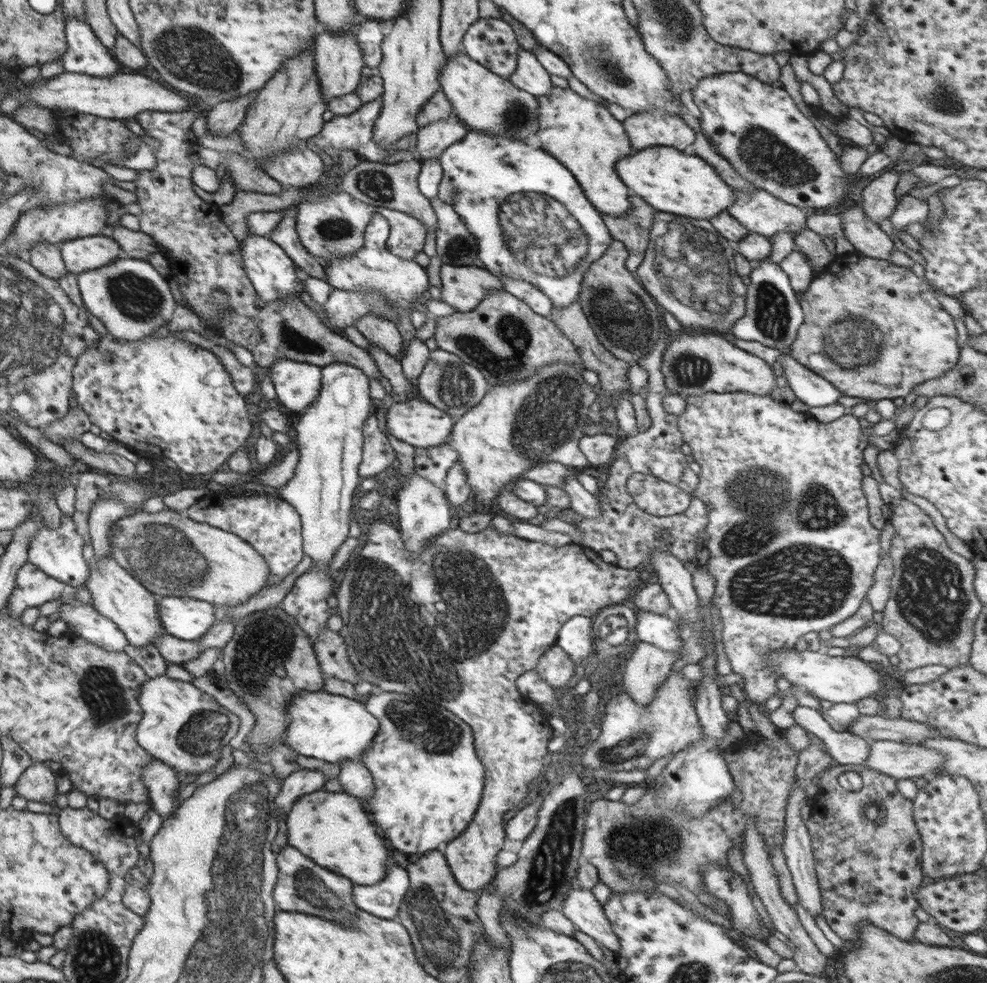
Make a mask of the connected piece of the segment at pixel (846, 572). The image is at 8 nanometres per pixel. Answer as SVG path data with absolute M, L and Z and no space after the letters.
M705 392L699 395L687 396L684 401L686 405L682 412L677 415L679 432L682 439L692 449L694 461L700 465L699 484L693 497L700 499L705 505L712 505L712 510L708 510L708 524L704 535L708 538L707 548L710 553L708 563L704 568L709 574L714 576L716 587L712 604L720 613L723 623L722 644L724 652L731 664L732 672L740 674L744 683L742 689L748 694L748 699L754 703L764 704L773 695L784 699L784 692L780 692L776 680L779 674L768 667L766 656L770 652L793 650L800 636L808 632L820 632L830 630L832 626L844 622L846 618L854 616L866 598L868 590L875 585L874 575L880 564L880 532L870 523L870 514L866 496L862 489L862 480L865 477L862 473L861 465L865 464L864 449L869 446L868 436L864 433L862 426L858 423L857 417L845 414L840 418L822 423L814 419L809 413L792 410L787 402L776 401L770 395L758 396L752 392Z

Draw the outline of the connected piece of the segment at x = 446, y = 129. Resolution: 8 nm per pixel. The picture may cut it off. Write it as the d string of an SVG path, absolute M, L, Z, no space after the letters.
M453 113L446 120L438 120L418 128L416 146L423 160L439 160L449 146L466 136L468 126Z

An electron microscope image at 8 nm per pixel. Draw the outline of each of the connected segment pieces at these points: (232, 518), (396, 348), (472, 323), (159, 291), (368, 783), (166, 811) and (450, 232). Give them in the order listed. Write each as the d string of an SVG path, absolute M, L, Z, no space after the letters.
M226 492L212 493L209 498L196 502L188 508L187 516L226 532L237 533L242 540L247 540L269 565L269 583L279 584L291 574L305 557L303 550L302 521L298 512L286 500L272 496L234 496Z
M369 313L362 316L354 326L375 346L386 350L388 354L396 356L401 351L402 336L394 322L378 318Z
M490 290L470 312L457 311L436 317L435 330L438 349L451 352L479 368L490 386L526 380L554 362L566 362L580 374L585 370L578 347L554 322L532 312L526 302L506 290Z
M123 256L104 268L94 268L94 270L80 272L76 275L80 296L86 310L99 318L107 328L107 332L115 338L136 342L136 340L144 339L145 336L150 335L150 332L162 331L162 326L168 324L174 316L176 302L168 288L168 282L156 272L156 268L150 266L148 261L128 259Z
M344 760L338 762L340 765L340 776L342 790L359 798L365 803L374 796L374 781L370 771L362 762L356 760Z
M153 759L144 770L144 781L149 787L149 800L152 804L152 808L154 808L158 814L162 817L168 817L172 815L175 810L178 810L178 806L181 804L181 802L178 801L178 796L180 796L180 793L178 793L180 792L180 779L178 779L178 774L175 769L158 759Z
M438 197L430 200L438 227L436 230L437 256L443 264L470 266L478 258L478 241L463 226L464 222L451 204Z

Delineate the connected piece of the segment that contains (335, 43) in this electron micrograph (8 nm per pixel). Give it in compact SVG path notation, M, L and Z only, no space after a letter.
M319 31L315 40L314 48L314 70L318 76L321 87L321 96L326 106L334 99L351 93L355 93L362 78L364 56L358 46L356 33L345 33L344 35L332 35L325 31Z

